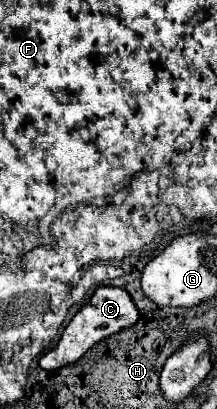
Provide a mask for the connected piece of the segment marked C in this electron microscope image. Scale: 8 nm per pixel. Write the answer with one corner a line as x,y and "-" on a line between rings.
100,286
94,296
90,298
90,302
70,320
70,324
66,326
60,342
56,344
56,348
52,348
50,352
46,352
40,358
40,368
44,370
58,370
64,366
74,364
76,360
80,360
84,356
84,352
88,352
94,344
106,340
108,336
124,330
124,328
132,328
136,322
140,320
140,312
134,306
130,294
122,288
112,288
112,286

